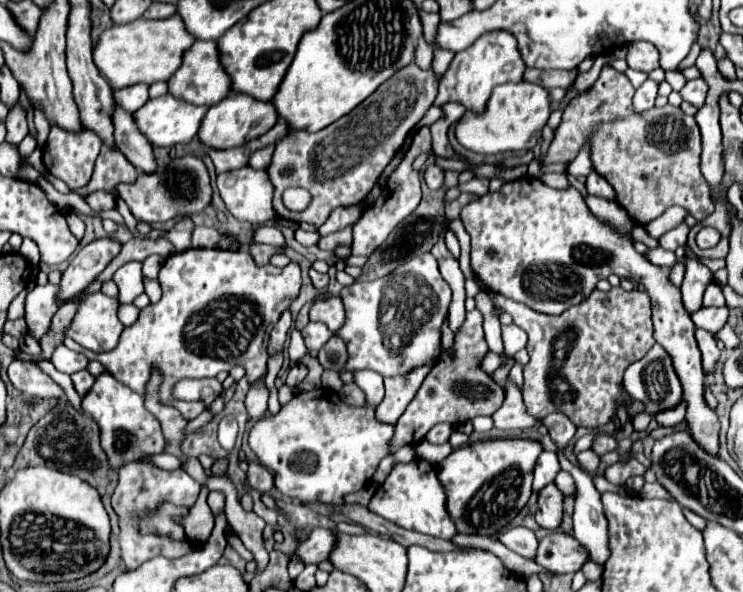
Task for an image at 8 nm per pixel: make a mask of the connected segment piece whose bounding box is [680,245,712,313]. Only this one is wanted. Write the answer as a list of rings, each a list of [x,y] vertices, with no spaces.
[[[685,245],[685,255],[694,259],[686,259],[686,275],[684,275],[684,281],[682,281],[680,289],[682,289],[684,307],[690,313],[694,313],[694,311],[698,311],[702,307],[704,289],[712,281],[712,271],[696,261],[698,258],[688,245]]]

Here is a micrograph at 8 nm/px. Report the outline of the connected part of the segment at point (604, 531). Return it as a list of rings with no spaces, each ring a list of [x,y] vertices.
[[[558,447],[557,456],[561,469],[572,473],[576,481],[576,505],[574,505],[574,537],[588,549],[592,561],[604,565],[608,559],[608,525],[602,513],[600,493],[596,491],[592,479],[576,469],[563,453],[564,447]]]

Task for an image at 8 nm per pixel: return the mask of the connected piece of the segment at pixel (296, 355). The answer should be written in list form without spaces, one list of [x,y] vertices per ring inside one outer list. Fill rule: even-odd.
[[[292,329],[290,333],[290,343],[288,343],[288,355],[292,361],[298,361],[302,355],[306,353],[306,345],[304,345],[304,339],[302,339],[302,333]]]

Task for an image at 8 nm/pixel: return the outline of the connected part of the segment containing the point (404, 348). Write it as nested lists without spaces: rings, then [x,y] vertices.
[[[432,253],[420,255],[418,259],[408,261],[402,269],[376,279],[376,281],[356,281],[350,287],[342,289],[342,303],[346,309],[346,323],[338,331],[338,337],[344,339],[348,345],[348,363],[346,371],[358,371],[358,369],[372,369],[380,373],[382,377],[406,373],[418,365],[426,365],[432,359],[440,355],[440,335],[442,335],[442,321],[446,317],[448,305],[452,299],[450,285],[442,279],[438,271],[438,263]]]

